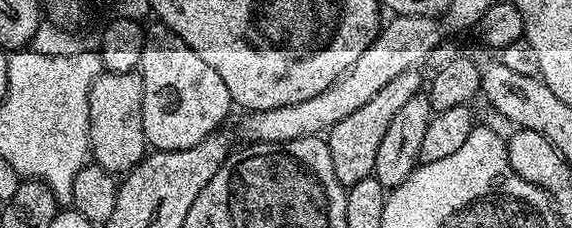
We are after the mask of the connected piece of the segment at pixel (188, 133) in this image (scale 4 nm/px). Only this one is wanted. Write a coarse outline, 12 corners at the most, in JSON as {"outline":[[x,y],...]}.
{"outline":[[160,21],[139,70],[143,133],[182,151],[234,106],[219,73]]}

